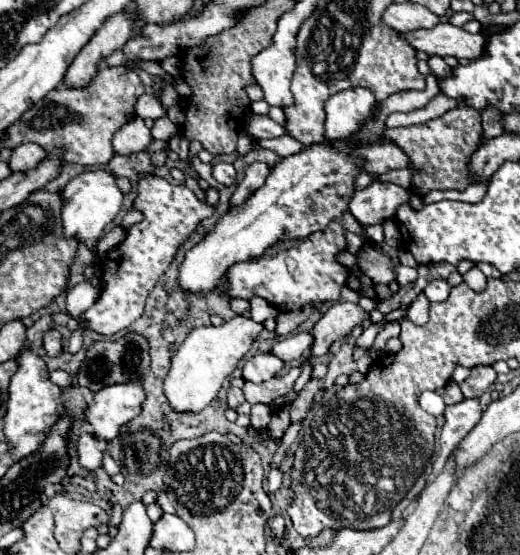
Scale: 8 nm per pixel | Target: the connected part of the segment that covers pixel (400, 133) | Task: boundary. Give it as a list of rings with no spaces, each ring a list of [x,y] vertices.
[[[468,106],[448,110],[440,118],[428,120],[424,124],[388,128],[388,138],[392,138],[392,142],[396,142],[408,154],[410,166],[420,170],[412,180],[412,190],[418,196],[426,196],[432,190],[464,190],[470,184],[466,164],[472,152],[478,148],[480,136],[480,114],[476,114],[476,110],[468,110]]]

